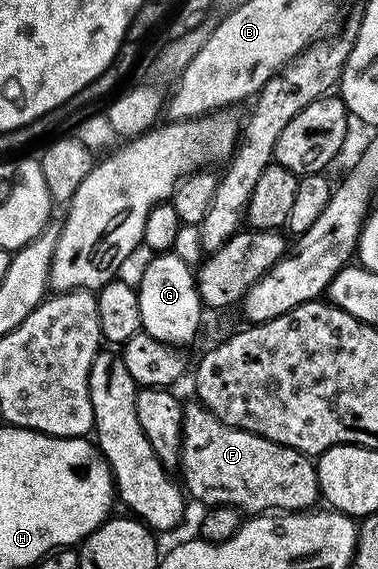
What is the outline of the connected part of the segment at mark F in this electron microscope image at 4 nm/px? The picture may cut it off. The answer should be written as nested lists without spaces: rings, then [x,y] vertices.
[[[202,402],[188,403],[183,409],[183,445],[179,451],[179,468],[183,472],[182,483],[195,500],[204,500],[204,505],[232,504],[244,514],[267,514],[272,510],[279,512],[298,512],[312,507],[314,500],[320,499],[317,482],[316,461],[290,448],[278,444],[257,432],[237,428],[222,420]]]

